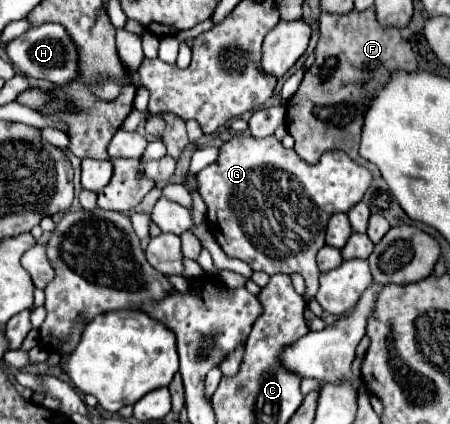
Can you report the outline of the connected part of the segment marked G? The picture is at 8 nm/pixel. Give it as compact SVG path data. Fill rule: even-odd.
M238 135L220 147L216 163L198 173L200 195L208 207L206 223L218 245L228 257L246 261L254 271L274 273L300 273L306 281L304 301L314 299L318 291L318 265L316 253L324 247L324 231L330 215L348 213L368 191L372 175L366 167L354 163L342 151L328 151L316 165L308 165L298 157L294 149L286 149L276 137L256 139L250 135Z

